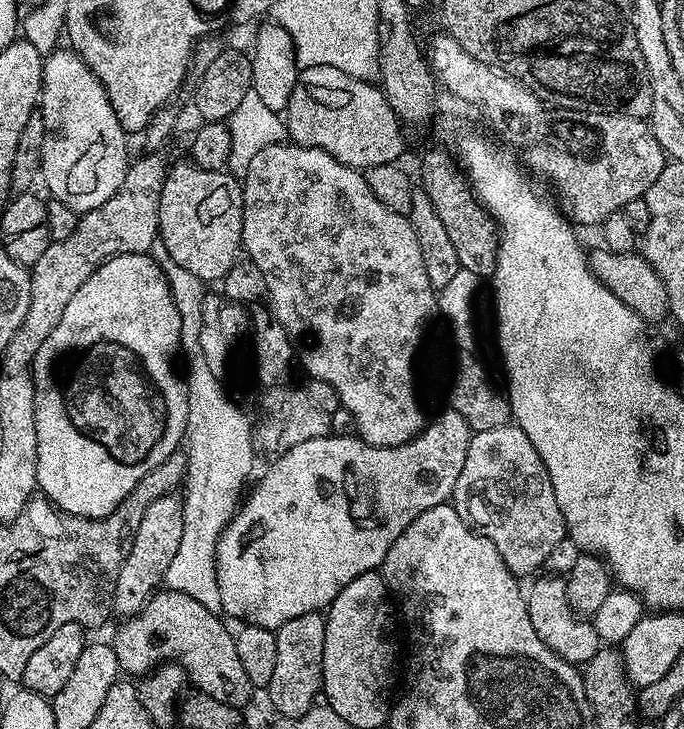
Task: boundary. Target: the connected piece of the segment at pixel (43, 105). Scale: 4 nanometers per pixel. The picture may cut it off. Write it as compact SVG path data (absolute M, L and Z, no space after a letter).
M90 66L84 67L84 92L80 92L80 100L39 100L38 111L44 115L46 122L46 142L44 143L44 153L42 154L42 184L48 187L48 196L54 200L66 202L66 206L70 206L77 214L83 214L94 210L98 206L102 206L102 202L106 202L106 198L110 198L110 194L114 194L118 190L118 186L122 186L122 178L126 178L126 170L130 163L130 155L128 156L128 140L126 130L118 122L118 114L114 114L114 106L110 106L110 98L106 96L106 90L102 86L102 82L98 82L96 73L90 70Z

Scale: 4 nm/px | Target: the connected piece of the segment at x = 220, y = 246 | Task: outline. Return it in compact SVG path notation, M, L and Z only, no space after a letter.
M173 163L162 186L162 198L158 206L159 240L165 244L171 258L179 266L197 275L202 281L223 281L224 275L236 265L242 252L242 218L244 217L244 190L241 181L230 171L202 170L191 163Z

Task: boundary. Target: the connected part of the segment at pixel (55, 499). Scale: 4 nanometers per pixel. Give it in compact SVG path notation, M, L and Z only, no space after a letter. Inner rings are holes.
M150 255L111 256L78 286L32 363L38 426L36 482L45 500L63 512L97 520L113 512L146 474L181 447L188 431L188 394L181 377L172 373L172 355L180 347L180 318L171 287Z

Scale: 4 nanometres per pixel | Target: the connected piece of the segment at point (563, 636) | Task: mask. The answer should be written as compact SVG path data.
M540 574L532 582L529 588L527 585L526 599L530 622L534 622L534 630L538 638L542 638L542 642L546 642L546 646L550 646L550 650L554 650L554 654L558 654L566 662L577 666L590 662L590 658L598 654L602 641L595 632L593 621L581 618L573 612L566 598L566 586L563 579L556 574Z

